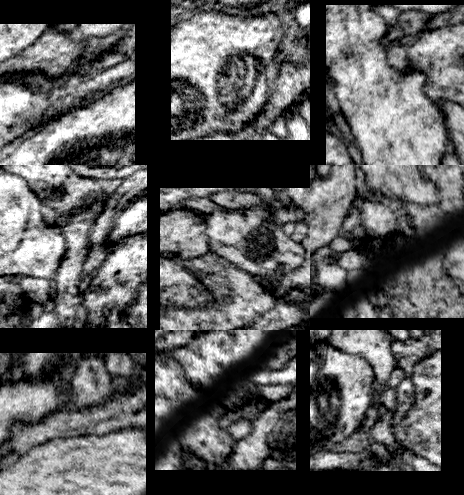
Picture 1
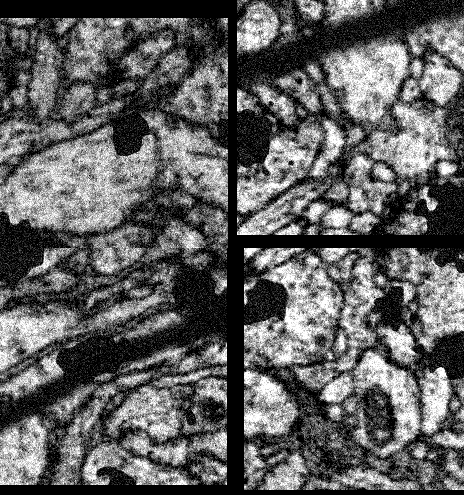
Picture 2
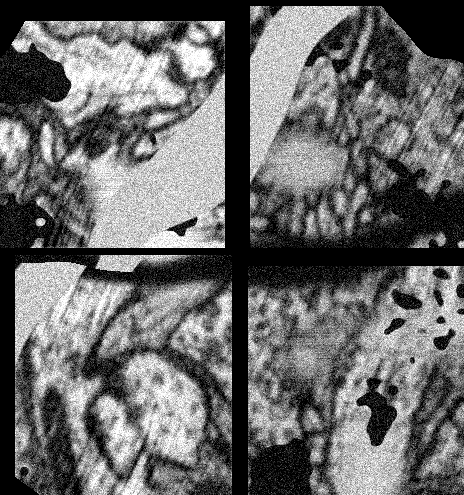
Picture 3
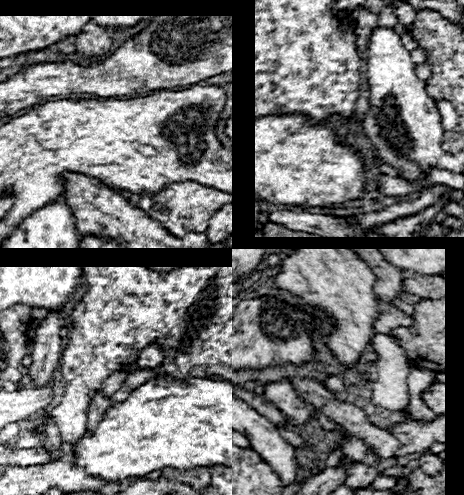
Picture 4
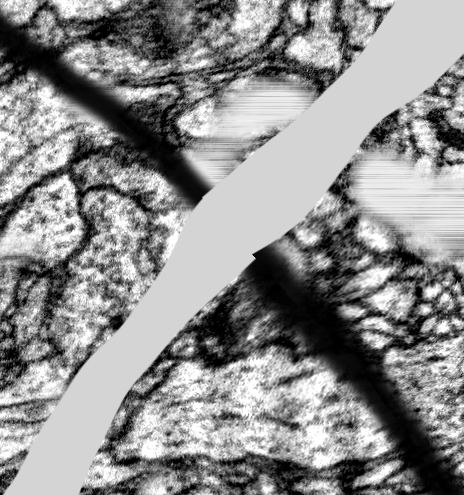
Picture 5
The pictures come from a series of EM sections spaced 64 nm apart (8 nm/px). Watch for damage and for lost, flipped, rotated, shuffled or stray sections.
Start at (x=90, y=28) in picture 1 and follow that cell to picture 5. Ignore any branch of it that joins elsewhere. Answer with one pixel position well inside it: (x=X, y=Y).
(x=43, y=36)

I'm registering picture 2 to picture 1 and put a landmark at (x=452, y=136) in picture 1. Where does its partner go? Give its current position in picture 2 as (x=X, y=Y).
(x=420, y=67)

